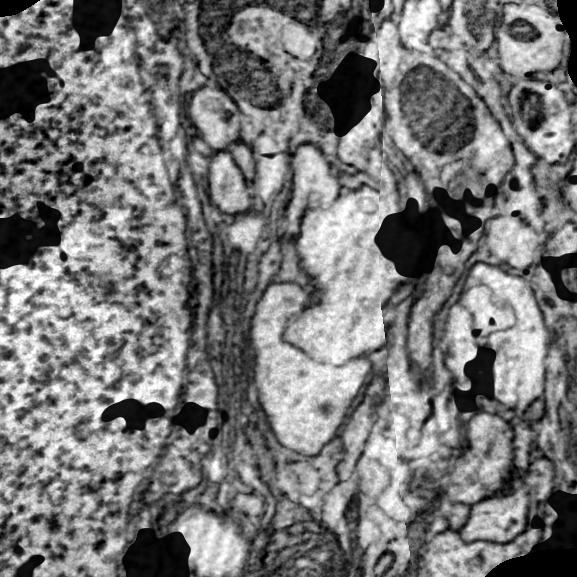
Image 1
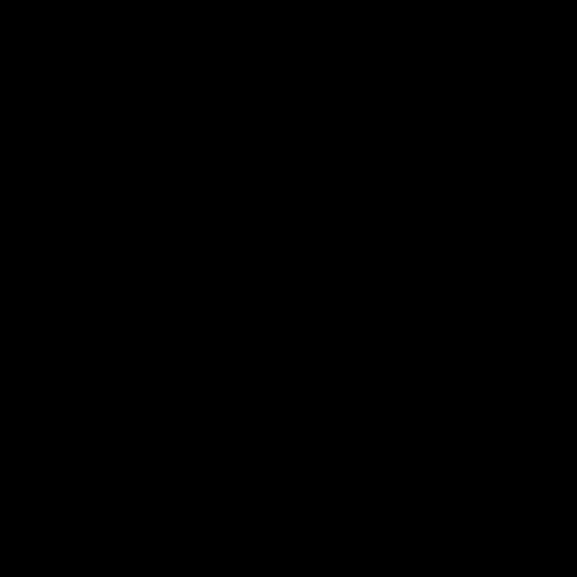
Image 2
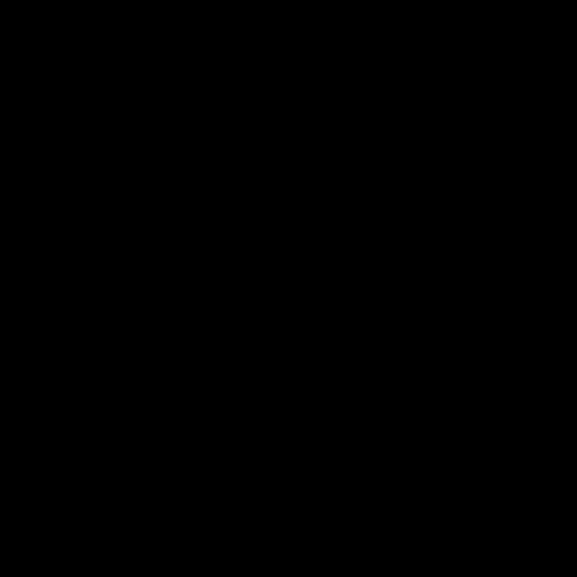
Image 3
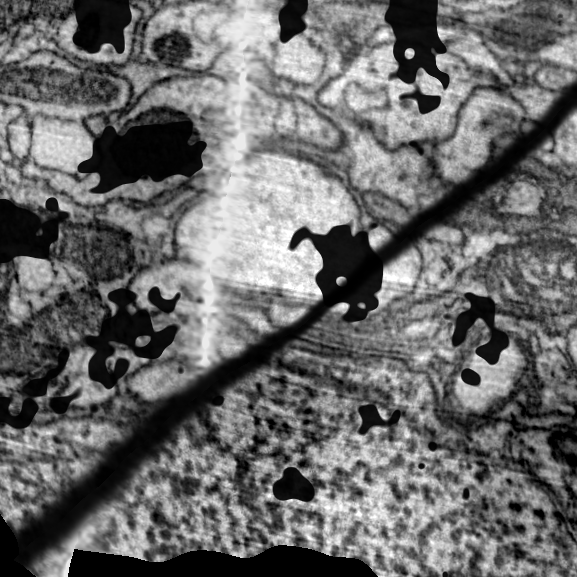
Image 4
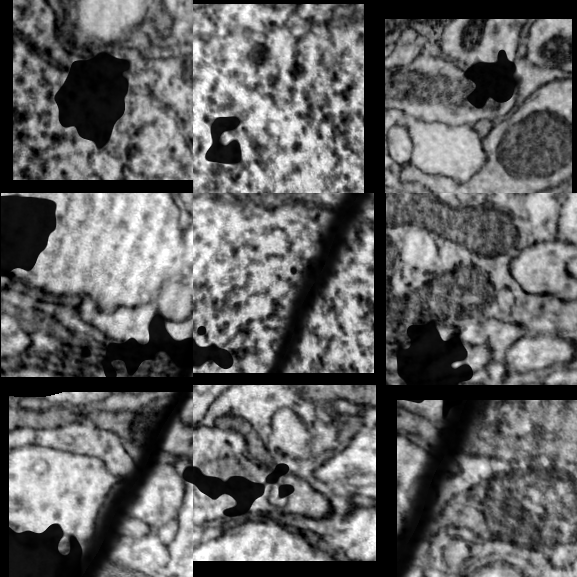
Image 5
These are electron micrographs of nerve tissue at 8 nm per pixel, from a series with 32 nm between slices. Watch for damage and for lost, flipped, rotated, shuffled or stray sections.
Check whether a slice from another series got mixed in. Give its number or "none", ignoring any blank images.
none

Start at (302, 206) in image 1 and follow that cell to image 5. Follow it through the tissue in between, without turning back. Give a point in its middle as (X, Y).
(540, 271)

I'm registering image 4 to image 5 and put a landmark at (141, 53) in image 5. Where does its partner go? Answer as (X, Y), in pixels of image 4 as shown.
(512, 425)

